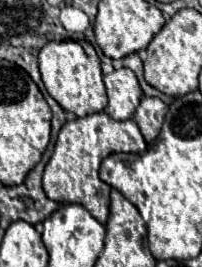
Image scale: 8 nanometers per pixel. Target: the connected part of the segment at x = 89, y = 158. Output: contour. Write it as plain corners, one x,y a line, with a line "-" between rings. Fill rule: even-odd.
105,111
75,117
67,121
57,137
55,151
45,165
43,189
47,197
57,203
81,203
101,225
109,217
109,191
111,187
99,179
99,163
111,153
141,153
147,149
143,135
133,119
115,121

